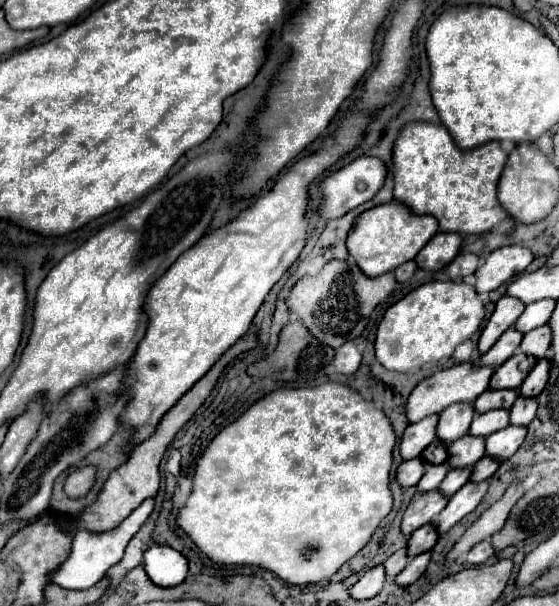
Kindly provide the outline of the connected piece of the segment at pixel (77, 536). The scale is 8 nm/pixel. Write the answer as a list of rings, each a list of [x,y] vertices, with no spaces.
[[[154,496],[148,498],[148,500],[144,500],[140,504],[140,508],[136,508],[120,526],[116,526],[116,530],[102,532],[102,534],[94,534],[94,532],[88,532],[88,530],[72,528],[70,534],[74,538],[72,538],[70,556],[68,556],[68,560],[58,570],[54,570],[50,574],[52,576],[52,582],[58,584],[58,586],[62,586],[62,588],[72,588],[72,590],[86,590],[86,588],[94,586],[100,578],[104,578],[104,574],[106,574],[106,570],[110,566],[114,566],[116,562],[120,562],[120,558],[124,556],[124,550],[126,550],[128,542],[142,528],[142,524],[152,514],[152,510],[154,510]]]

